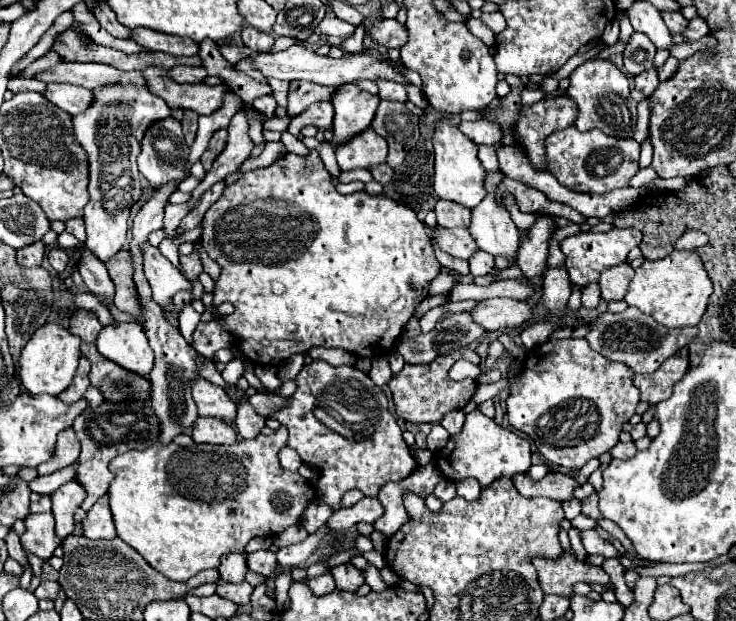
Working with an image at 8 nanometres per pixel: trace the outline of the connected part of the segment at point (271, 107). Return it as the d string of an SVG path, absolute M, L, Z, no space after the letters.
M261 96L261 98L257 98L257 100L253 102L253 108L265 112L267 118L273 118L273 116L275 116L275 108L277 108L277 102L275 102L273 96Z

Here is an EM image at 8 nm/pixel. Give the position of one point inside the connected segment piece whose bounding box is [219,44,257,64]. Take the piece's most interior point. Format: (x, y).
(232, 54)

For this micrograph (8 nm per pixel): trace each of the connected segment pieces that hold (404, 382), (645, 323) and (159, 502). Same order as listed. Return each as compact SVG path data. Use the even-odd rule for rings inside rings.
M457 350L457 352L451 352L447 356L439 356L435 358L431 364L417 364L417 366L409 366L405 364L405 368L395 374L389 382L389 388L393 392L393 402L395 402L395 410L397 414L407 420L407 422L429 422L429 424L435 424L441 420L443 414L451 412L451 410L461 410L475 394L475 388L477 388L477 382L471 380L471 378L465 378L461 382L455 382L447 376L449 368L459 360L459 358L465 358L473 364L479 364L481 358L477 352L473 350Z
M627 308L621 314L601 314L593 322L593 330L585 336L589 340L589 346L597 352L601 352L609 360L623 362L631 366L637 374L653 374L669 356L673 356L679 348L687 346L697 336L697 328L665 328L663 324L657 324L647 314L639 312L637 308Z
M281 426L273 436L261 436L259 434L253 440L241 440L241 442L235 442L231 446L191 444L187 448L181 448L177 444L167 444L167 446L153 444L147 450L131 450L131 452L125 452L125 454L113 458L111 464L109 464L109 470L115 474L115 480L109 486L109 506L111 506L111 512L113 512L117 536L121 540L125 540L131 548L135 548L155 570L159 570L165 578L171 578L171 580L183 582L183 580L189 580L191 576L195 576L197 572L201 572L205 568L219 568L219 562L221 562L223 554L245 552L245 546L247 546L247 542L251 538L255 538L255 536L275 536L275 534L283 532L285 528L289 528L293 524L299 524L301 516L303 516L303 510L315 498L315 490L313 490L309 480L305 480L299 474L293 474L293 472L281 468L279 452L285 446L287 446L287 428Z

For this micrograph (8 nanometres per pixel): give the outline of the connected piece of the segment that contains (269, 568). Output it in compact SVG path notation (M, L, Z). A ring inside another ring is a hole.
M269 550L253 552L253 554L247 554L247 566L251 572L257 572L257 574L263 574L265 578L269 578L277 570L277 558Z

